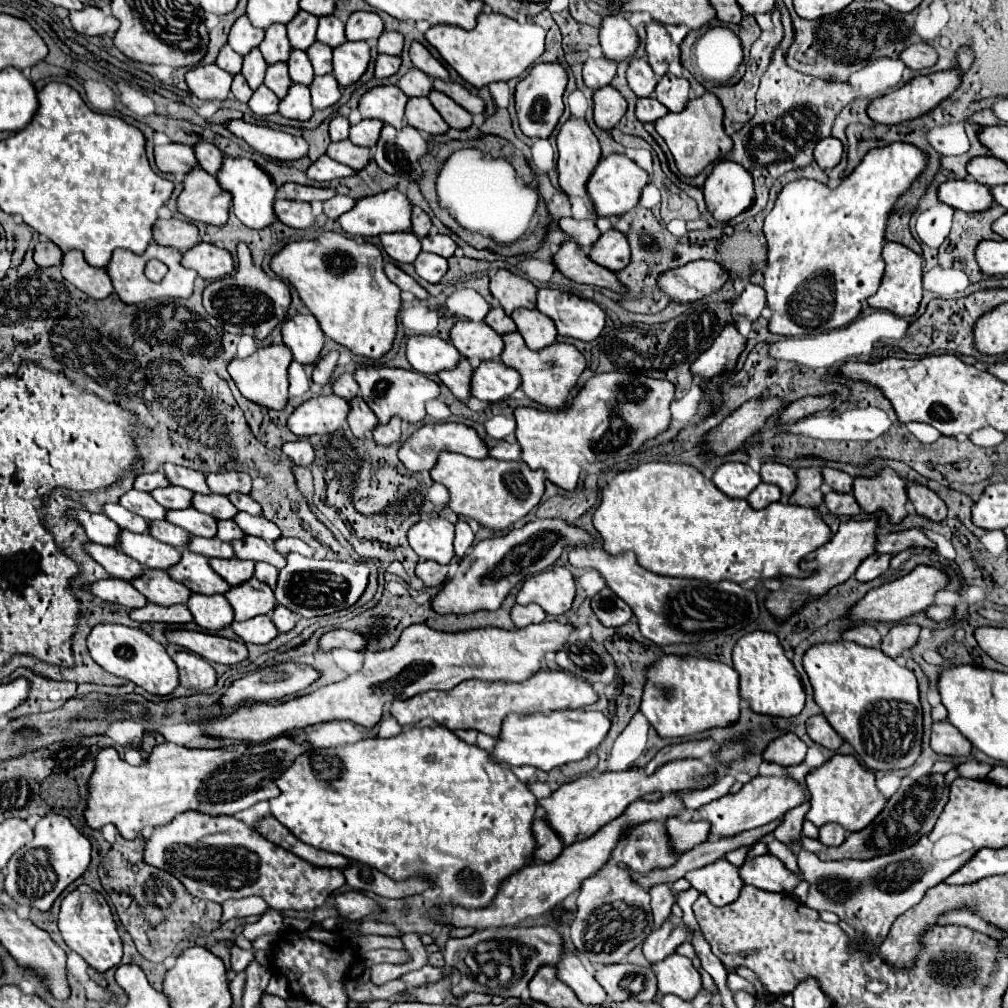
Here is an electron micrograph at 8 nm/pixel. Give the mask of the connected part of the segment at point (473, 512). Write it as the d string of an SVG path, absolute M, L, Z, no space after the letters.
M439 453L431 479L443 483L449 491L449 507L463 517L477 519L483 527L503 531L525 517L539 501L545 489L545 473L531 471L523 461L499 461L493 457L471 459L455 453Z

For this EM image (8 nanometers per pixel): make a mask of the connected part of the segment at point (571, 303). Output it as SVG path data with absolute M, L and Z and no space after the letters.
M539 289L537 309L553 319L557 333L563 337L593 341L605 327L605 311L597 303L573 293Z

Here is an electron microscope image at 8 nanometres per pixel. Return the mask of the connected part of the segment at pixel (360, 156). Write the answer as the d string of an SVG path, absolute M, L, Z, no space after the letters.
M339 141L331 143L327 149L327 155L343 165L353 167L355 171L361 171L371 161L371 151L367 147L357 147L351 141Z

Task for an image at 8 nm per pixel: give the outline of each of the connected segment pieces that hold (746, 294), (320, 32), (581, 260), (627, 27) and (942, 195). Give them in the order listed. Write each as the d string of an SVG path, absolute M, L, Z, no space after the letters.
M747 285L743 289L743 293L733 301L731 315L733 315L735 321L739 317L755 321L761 315L761 311L763 311L765 305L767 305L765 303L765 291L759 285Z
M321 17L319 19L319 29L317 29L317 41L321 41L323 45L329 45L331 49L343 45L345 39L345 25L335 17Z
M565 241L553 261L555 261L557 269L575 283L603 287L603 289L609 289L615 293L625 291L623 285L619 283L619 279L615 277L615 273L593 263L575 241Z
M607 15L599 27L599 43L607 59L621 61L635 53L639 45L639 37L633 25L625 17Z
M973 179L941 183L937 189L937 197L941 203L967 213L989 209L993 203L991 191Z

